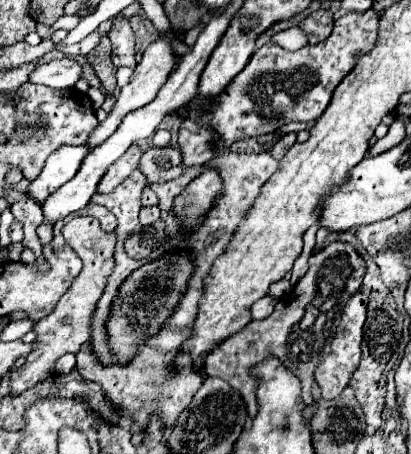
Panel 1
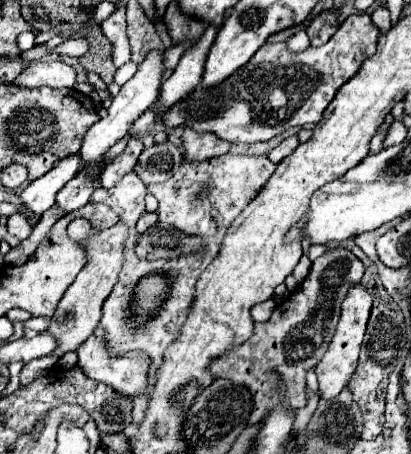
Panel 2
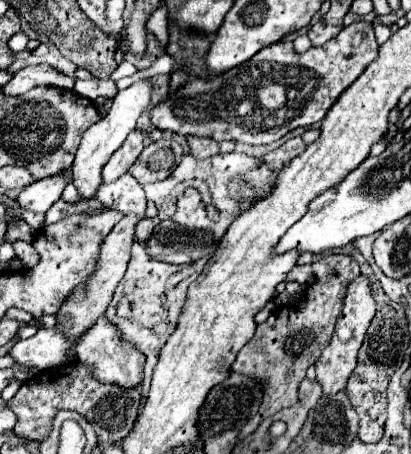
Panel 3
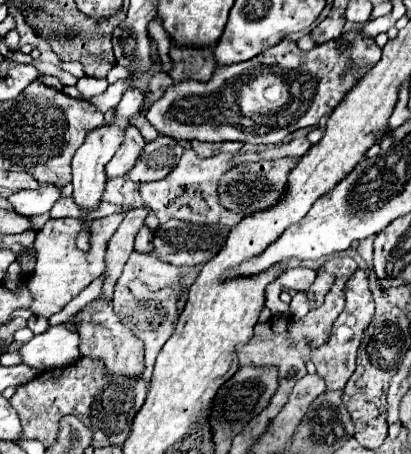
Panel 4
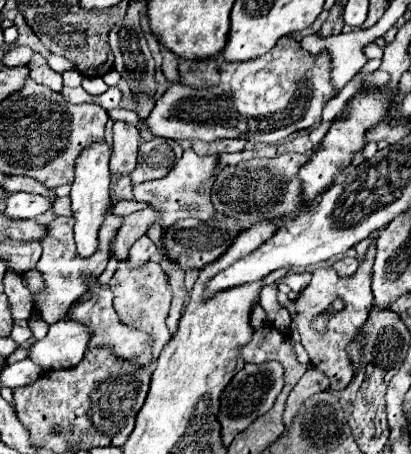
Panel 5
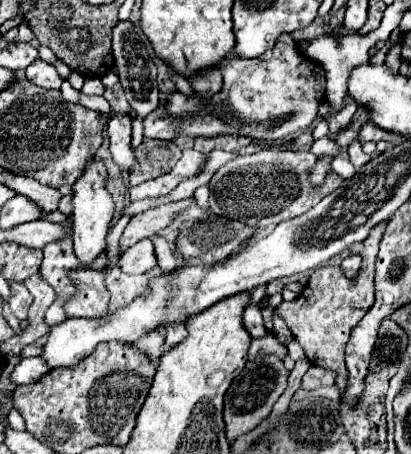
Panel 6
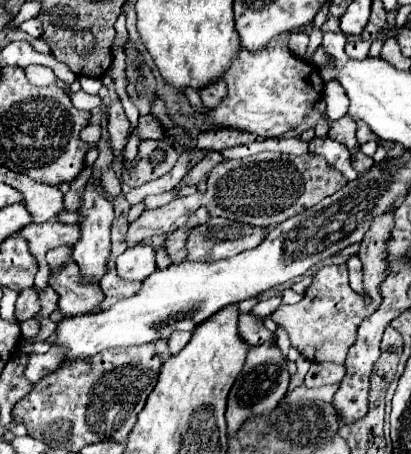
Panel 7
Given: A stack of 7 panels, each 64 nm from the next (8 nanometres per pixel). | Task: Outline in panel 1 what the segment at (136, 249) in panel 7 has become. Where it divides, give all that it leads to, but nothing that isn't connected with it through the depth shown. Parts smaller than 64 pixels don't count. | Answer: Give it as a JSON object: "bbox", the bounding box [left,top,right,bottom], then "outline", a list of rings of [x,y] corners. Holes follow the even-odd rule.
{"bbox":[140,206,160,226],"outline":[[[142,206],[140,210],[140,224],[148,226],[154,224],[160,218],[160,208],[158,206]]]}

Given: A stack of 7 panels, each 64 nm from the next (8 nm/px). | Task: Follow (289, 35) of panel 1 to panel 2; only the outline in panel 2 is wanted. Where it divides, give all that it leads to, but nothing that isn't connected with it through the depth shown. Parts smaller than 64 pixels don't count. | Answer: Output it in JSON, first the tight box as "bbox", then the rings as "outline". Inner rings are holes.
{"bbox":[286,30,310,52],"outline":[[[296,30],[296,32],[294,32],[292,36],[288,36],[288,40],[286,40],[286,48],[288,48],[290,52],[306,50],[308,44],[310,44],[310,40],[308,40],[308,36],[302,36],[302,30]]]}

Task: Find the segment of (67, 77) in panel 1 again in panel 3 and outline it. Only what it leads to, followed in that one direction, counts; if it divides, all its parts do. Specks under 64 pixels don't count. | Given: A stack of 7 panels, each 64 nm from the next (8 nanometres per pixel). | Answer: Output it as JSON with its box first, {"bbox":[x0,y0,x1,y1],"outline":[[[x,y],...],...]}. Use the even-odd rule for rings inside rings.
{"bbox":[2,64,72,96],"outline":[[[38,64],[38,66],[26,66],[20,72],[16,72],[14,78],[2,88],[4,94],[18,96],[36,86],[56,86],[56,88],[72,90],[72,78],[50,64]]]}

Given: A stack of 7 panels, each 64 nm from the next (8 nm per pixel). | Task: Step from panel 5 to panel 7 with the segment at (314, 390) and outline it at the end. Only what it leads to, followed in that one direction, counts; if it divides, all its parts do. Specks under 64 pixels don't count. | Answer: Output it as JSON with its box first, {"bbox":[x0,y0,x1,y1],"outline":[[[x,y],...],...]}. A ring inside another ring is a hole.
{"bbox":[304,364,346,386],"outline":[[[312,364],[306,378],[304,378],[304,386],[324,386],[324,384],[338,384],[346,374],[344,366],[336,366],[336,364]]]}

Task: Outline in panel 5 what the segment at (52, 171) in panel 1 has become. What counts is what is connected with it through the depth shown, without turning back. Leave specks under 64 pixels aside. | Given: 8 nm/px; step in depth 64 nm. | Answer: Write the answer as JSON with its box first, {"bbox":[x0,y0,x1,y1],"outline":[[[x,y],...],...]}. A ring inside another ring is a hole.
{"bbox":[4,192,52,218],"outline":[[[16,192],[8,196],[8,208],[4,210],[10,218],[36,218],[38,214],[52,208],[52,200],[46,196],[34,196],[26,192]]]}

